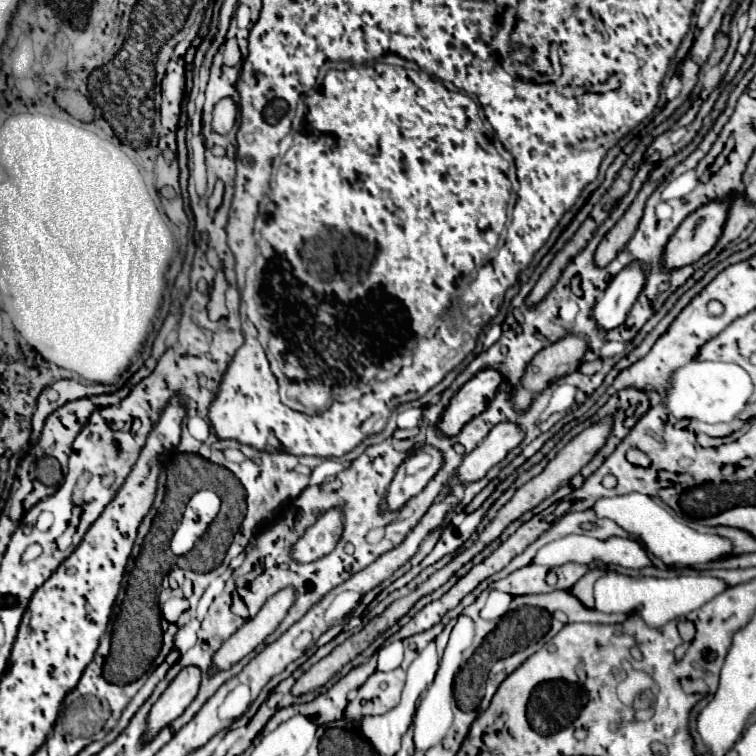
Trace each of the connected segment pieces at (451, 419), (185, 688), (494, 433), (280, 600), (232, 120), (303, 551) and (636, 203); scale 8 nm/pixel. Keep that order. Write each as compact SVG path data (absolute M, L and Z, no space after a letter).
M482 369L476 373L450 401L440 421L440 431L456 435L472 417L480 415L494 399L504 375L498 369Z
M190 665L184 667L174 681L168 685L168 689L162 693L162 697L156 701L156 705L150 711L148 717L148 733L146 739L152 739L154 735L158 735L158 731L166 725L170 725L198 695L200 689L200 675L198 675L198 667Z
M510 421L498 423L490 431L490 435L472 453L464 457L452 483L464 485L464 483L482 479L488 473L488 469L504 461L508 451L518 447L522 439L524 439L524 431L518 423L510 423Z
M284 587L274 593L258 611L256 617L250 617L214 655L212 671L230 669L236 661L248 655L256 645L264 643L264 639L280 625L286 617L288 609L296 601L296 591L292 587Z
M222 99L212 113L212 131L226 135L236 125L236 105L232 99Z
M340 507L328 509L312 527L306 529L306 533L292 547L292 557L296 561L308 563L332 553L336 543L340 541L342 531L344 531L342 509Z
M648 179L642 185L642 191L638 193L638 197L632 201L628 211L624 213L624 217L606 233L606 237L602 239L602 243L598 245L598 251L596 251L596 265L598 267L606 267L624 249L628 239L632 239L632 235L634 235L634 231L642 219L644 205L656 187L658 187L658 181Z

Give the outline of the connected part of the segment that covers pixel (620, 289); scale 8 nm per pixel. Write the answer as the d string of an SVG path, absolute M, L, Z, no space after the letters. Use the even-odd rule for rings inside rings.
M632 261L626 265L608 285L602 299L594 307L594 319L602 331L616 329L624 323L630 307L638 299L640 291L646 283L646 271L644 265L638 261Z

